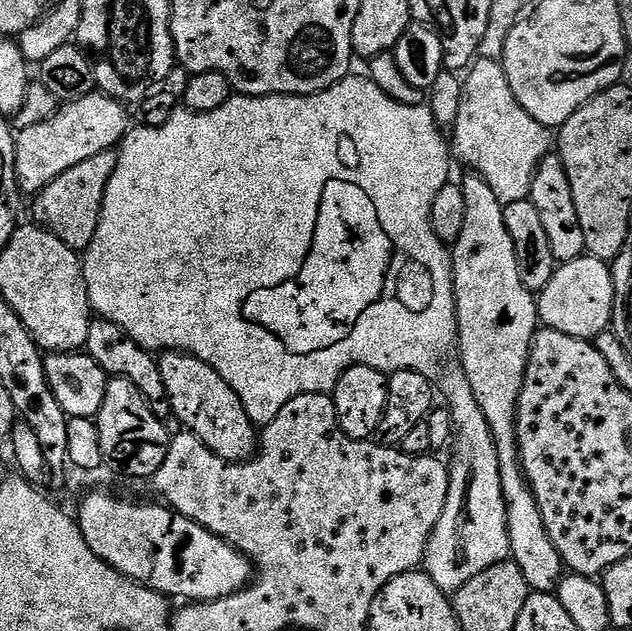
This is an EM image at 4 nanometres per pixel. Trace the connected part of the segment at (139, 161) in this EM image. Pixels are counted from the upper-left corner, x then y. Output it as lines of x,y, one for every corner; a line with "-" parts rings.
349,73
347,78
338,80
338,84
334,84
317,94
267,94
265,98
253,98
250,94
241,94
228,98
226,104
222,104
222,108
214,108
214,112
194,112
193,110
177,108
161,126
140,126
137,130
136,127
129,129
118,147
116,167
106,184
106,196
102,200
102,216
98,220
98,232
94,232
94,240
90,240
88,249
82,254
84,279
88,289
88,299
93,311
99,317
118,324
118,328
122,328
122,332
126,332
126,336
130,336
130,340
134,340
143,350
149,352
181,350
183,354
192,354
198,360
210,364
210,368
214,368
214,372
218,372
218,376
222,376
222,380
226,380
226,384
230,384
230,388
234,388
234,392
238,392
238,400
242,400
242,408
246,408
246,416
250,416
250,420
260,428
271,424
274,416
278,416
278,412
282,412
282,408
286,408
286,404
290,404
290,400
294,400
294,396
331,394
340,377
352,366
374,368
387,375
399,370
422,372
422,376
429,378
433,387
443,397
444,394
448,397
446,406
452,411
454,447
456,446
448,471
446,508
442,508
442,516
430,536
428,551
424,554
422,566
430,576
430,580
434,580
434,584
438,584
438,588
443,594
454,596
462,588
462,584
466,584
466,580
474,580
474,576
478,576
478,572
486,572
486,568
494,568
494,564
509,561
512,552
510,536
508,535
508,505
504,499
498,448
494,448
494,436
490,432
490,424
486,420
486,416
482,416
482,408
478,408
478,400
474,400
474,392
470,392
470,380
466,380
466,372
461,368
457,358
456,301
454,300
454,284
452,283
452,255
446,243
438,240
438,236
430,224
430,212
434,208
434,199
438,197
438,192
442,192
444,186
449,185
448,173
451,172
452,166
454,167
454,158
450,153
450,142
445,131
435,122
435,118
427,105
407,106
406,104
398,104
398,100
390,100
390,96
386,96
386,92
382,92
382,88
378,88
378,84
374,84
371,78
363,73
360,73
361,75
356,73

